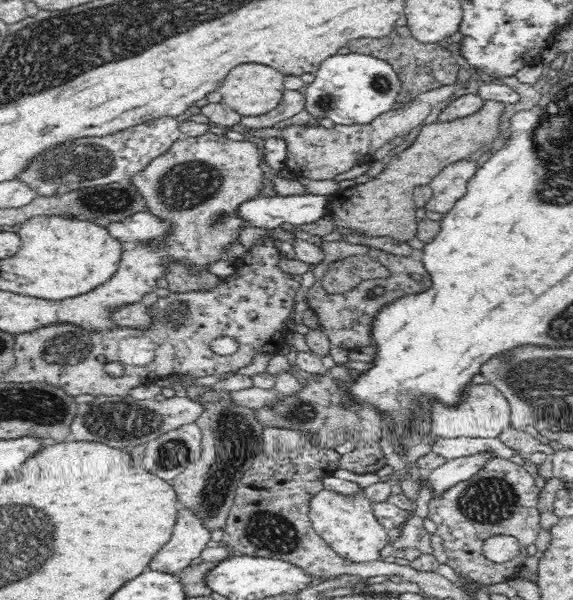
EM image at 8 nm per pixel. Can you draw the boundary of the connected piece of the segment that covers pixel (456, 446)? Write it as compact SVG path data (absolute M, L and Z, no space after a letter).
M481 437L439 438L432 445L431 450L446 461L478 455L478 453L495 453L495 458L508 460L514 455L518 455L508 449L498 438Z

